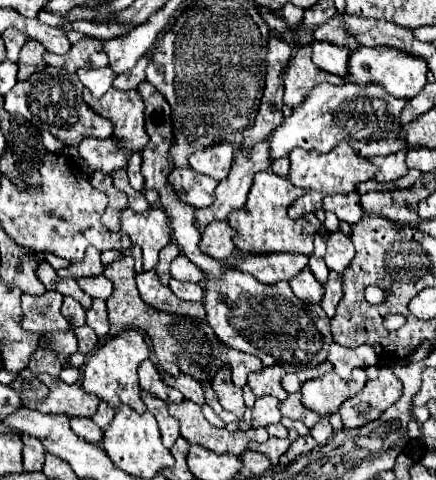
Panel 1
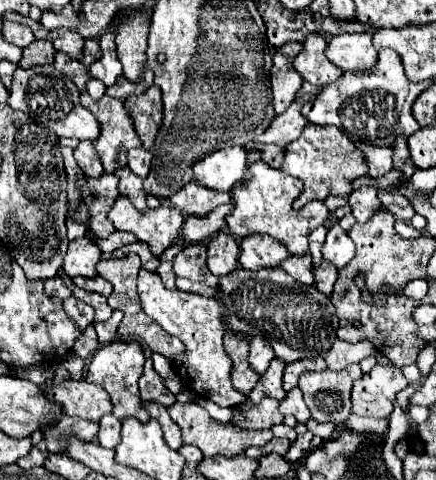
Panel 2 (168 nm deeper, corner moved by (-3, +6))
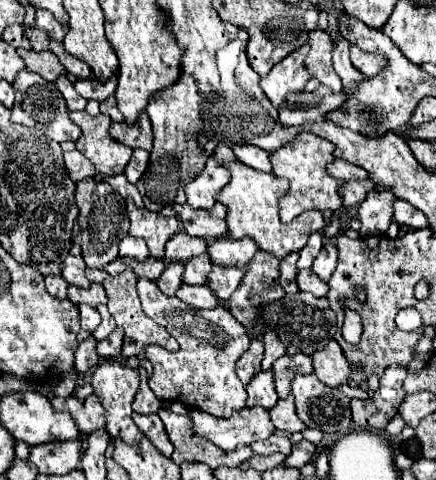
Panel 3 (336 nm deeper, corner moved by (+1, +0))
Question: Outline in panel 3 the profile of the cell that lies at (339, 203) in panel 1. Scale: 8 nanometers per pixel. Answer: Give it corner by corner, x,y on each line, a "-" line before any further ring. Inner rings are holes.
369,192
367,198
357,208
357,218
361,222
361,236
387,232
389,224
393,222
393,200
395,196
389,196
389,192

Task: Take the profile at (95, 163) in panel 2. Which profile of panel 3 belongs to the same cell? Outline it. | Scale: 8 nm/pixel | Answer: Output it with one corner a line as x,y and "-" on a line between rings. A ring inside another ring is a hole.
77,150
65,152
63,158
65,158
65,166
67,166
67,172
69,172
69,178
73,182
79,182
79,180
83,180
87,176
95,176
93,164
81,152
77,152

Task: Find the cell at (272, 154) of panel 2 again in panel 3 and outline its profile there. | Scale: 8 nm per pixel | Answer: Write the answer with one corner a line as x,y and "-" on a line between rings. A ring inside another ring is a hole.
235,146
233,148
235,156
239,162
261,170
261,172
273,172
273,164
271,164
271,154
257,148
257,146

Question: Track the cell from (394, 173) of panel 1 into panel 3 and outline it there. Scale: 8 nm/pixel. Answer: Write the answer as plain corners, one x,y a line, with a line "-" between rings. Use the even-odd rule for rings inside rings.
337,158
335,162
331,162
329,168
327,168
327,172
329,172
331,176
335,176
337,180
341,180
341,182
367,180
367,178
369,178
369,172
367,172
367,170
363,170
363,168
355,166
355,164
349,164
349,162
341,160
341,158

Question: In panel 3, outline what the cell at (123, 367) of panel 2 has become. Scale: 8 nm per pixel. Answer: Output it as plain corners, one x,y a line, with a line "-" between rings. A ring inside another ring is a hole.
103,360
95,370
93,370
93,376
91,376
91,386
93,386
93,392
99,396
103,408
105,408
105,420
107,420
107,432
111,434
111,438
121,438
123,442
127,444
137,444
143,434
141,430
135,426
135,422
131,420
131,404
133,404
133,398
135,398
135,392
139,390
139,372
135,368
129,368
125,366
123,362
119,360

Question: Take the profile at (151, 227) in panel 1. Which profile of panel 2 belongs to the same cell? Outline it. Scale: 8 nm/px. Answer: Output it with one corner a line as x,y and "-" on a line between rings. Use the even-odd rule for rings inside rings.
119,196
109,212
109,220
117,230
135,234
139,240
149,244
155,256
161,256
179,236
185,216
181,210
167,204
157,210
137,210
129,198

